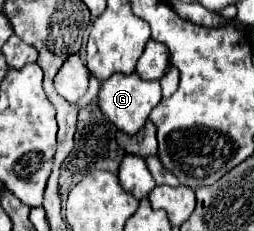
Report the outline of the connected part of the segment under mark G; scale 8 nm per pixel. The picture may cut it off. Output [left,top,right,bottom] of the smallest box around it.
[97,72,161,134]

